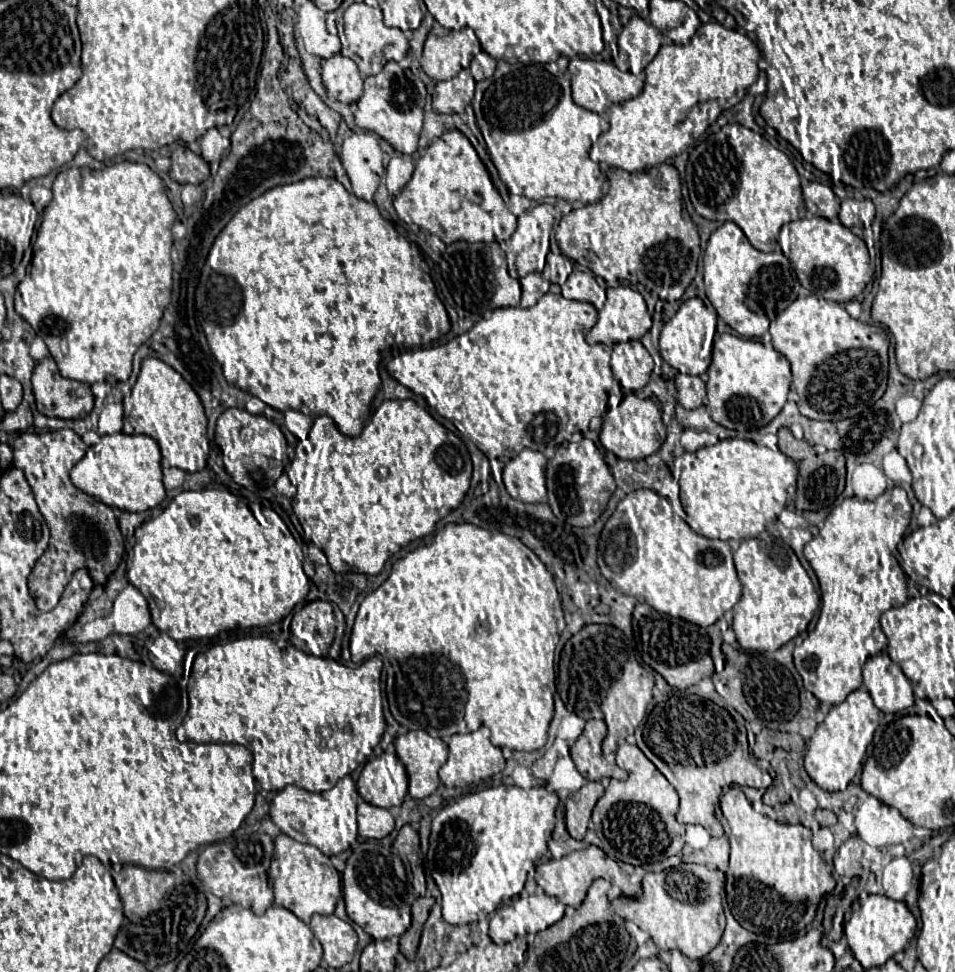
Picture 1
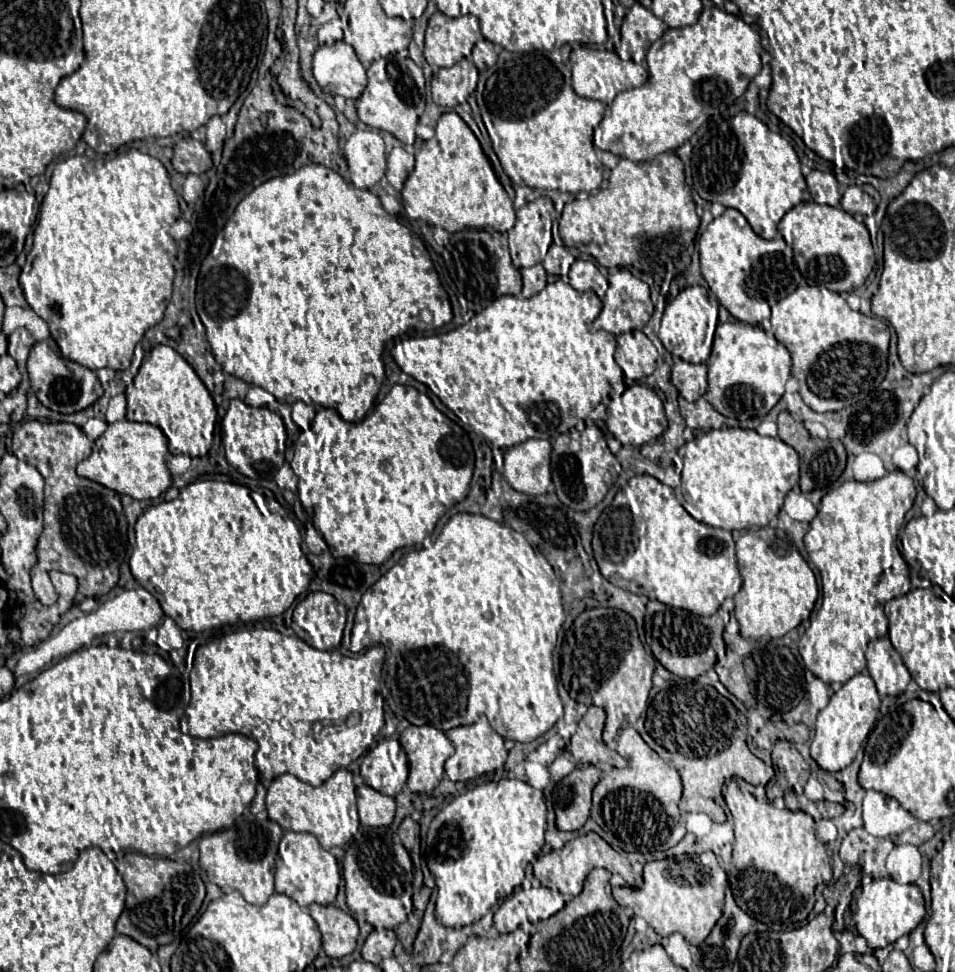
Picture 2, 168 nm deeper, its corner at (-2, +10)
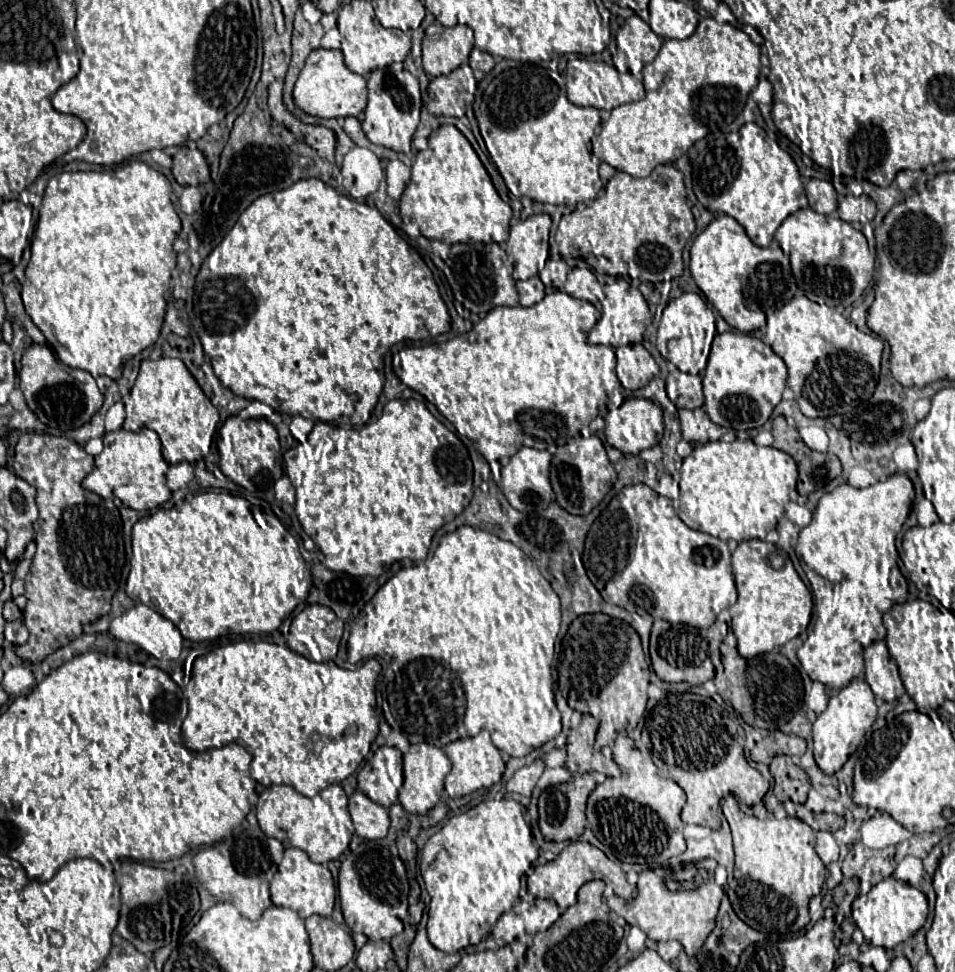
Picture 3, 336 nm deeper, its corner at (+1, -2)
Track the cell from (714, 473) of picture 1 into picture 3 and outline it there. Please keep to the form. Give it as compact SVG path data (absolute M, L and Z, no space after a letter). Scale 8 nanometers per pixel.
M734 439L732 443L716 441L698 445L692 455L684 459L680 475L681 509L676 512L680 519L692 529L740 543L748 539L764 539L768 529L776 527L778 519L784 515L784 505L792 499L792 491L796 491L798 469L794 459L776 447L760 447L754 441Z

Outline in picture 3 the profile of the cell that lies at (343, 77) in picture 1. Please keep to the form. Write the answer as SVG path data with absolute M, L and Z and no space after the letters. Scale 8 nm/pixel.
M314 49L294 85L292 91L294 105L304 113L322 119L338 119L338 117L358 117L366 109L366 79L352 73L344 65L344 55L338 49Z

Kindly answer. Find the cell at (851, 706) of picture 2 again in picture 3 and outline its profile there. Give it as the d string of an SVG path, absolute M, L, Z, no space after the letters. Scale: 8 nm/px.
M856 677L846 687L842 687L836 695L830 697L826 711L820 713L812 725L814 759L818 767L828 775L836 773L848 761L848 757L856 751L856 747L860 745L862 737L866 735L866 731L872 727L874 721L876 721L874 693L864 679Z

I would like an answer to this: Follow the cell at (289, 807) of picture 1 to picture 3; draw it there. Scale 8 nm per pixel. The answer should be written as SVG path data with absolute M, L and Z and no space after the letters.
M272 785L260 795L256 803L256 817L260 829L268 837L302 849L314 863L328 863L338 859L348 849L348 843L354 835L348 813L348 797L340 785L330 785L312 799L296 793L290 785Z

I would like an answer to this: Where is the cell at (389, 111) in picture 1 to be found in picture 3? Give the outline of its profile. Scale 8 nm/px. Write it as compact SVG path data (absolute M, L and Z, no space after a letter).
M392 63L386 69L376 69L368 77L368 107L364 111L362 129L366 137L382 147L388 147L396 153L410 153L412 135L420 121L420 87L418 79L402 67L402 63Z

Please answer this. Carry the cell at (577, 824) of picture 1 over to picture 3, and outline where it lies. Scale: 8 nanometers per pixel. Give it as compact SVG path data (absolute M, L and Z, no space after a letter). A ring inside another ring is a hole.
M580 775L580 777L570 779L568 783L552 785L540 793L538 823L540 823L540 831L546 841L576 841L576 839L580 839L580 835L584 833L584 827L586 827L586 815L584 815L586 799L592 789L594 789L594 781L590 779L590 775ZM570 787L572 787L572 795L570 795Z

